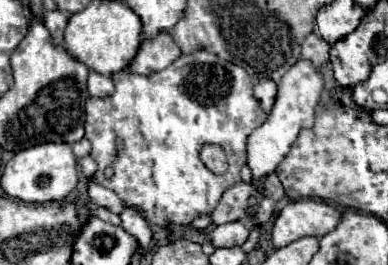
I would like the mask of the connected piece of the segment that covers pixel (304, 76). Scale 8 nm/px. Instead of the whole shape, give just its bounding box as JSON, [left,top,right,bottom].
[246,59,324,179]

